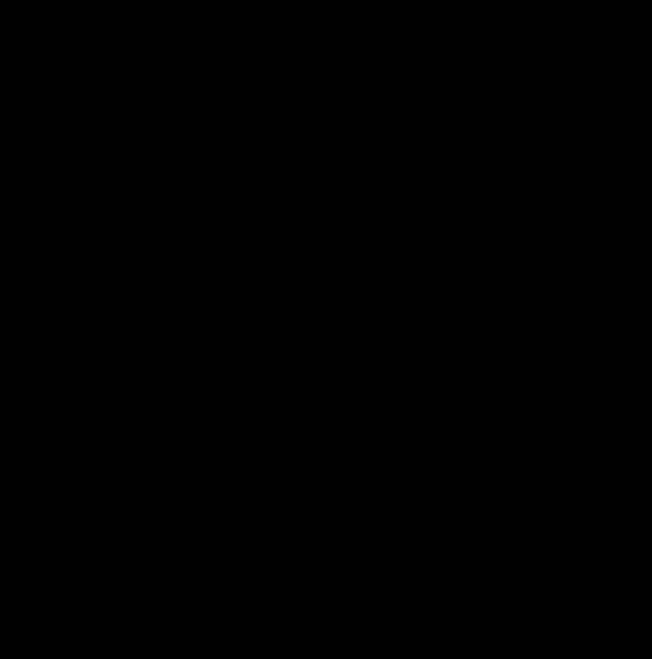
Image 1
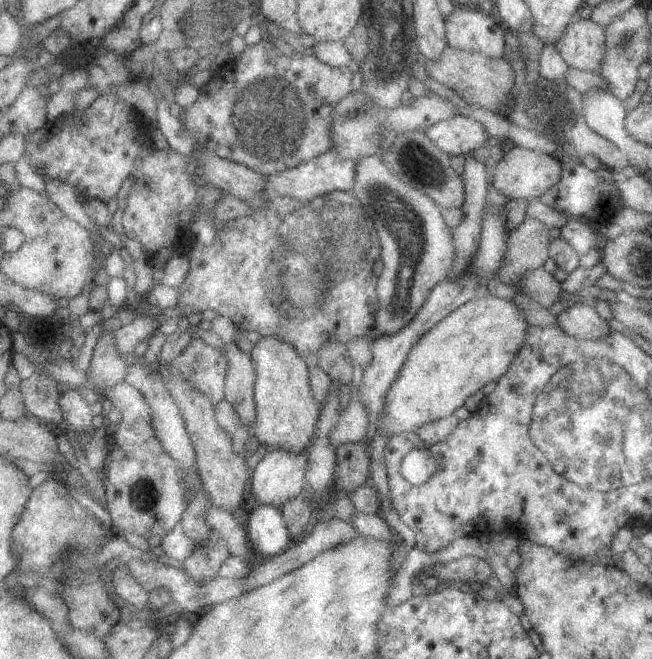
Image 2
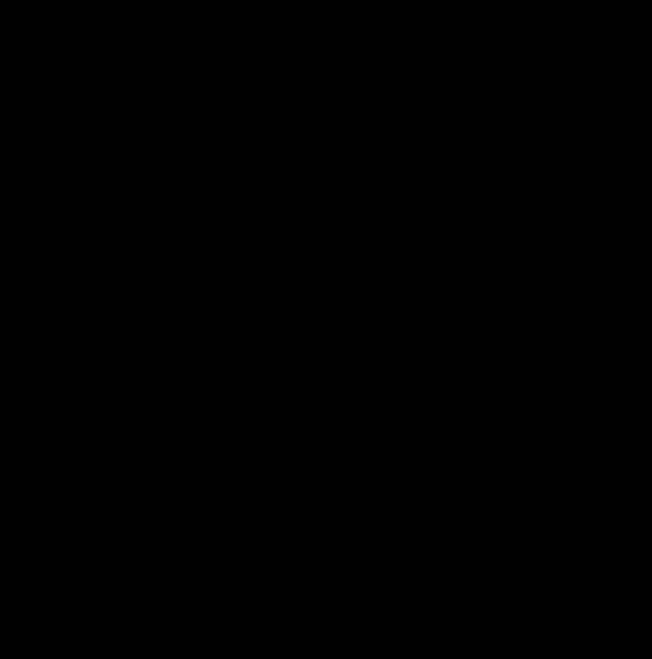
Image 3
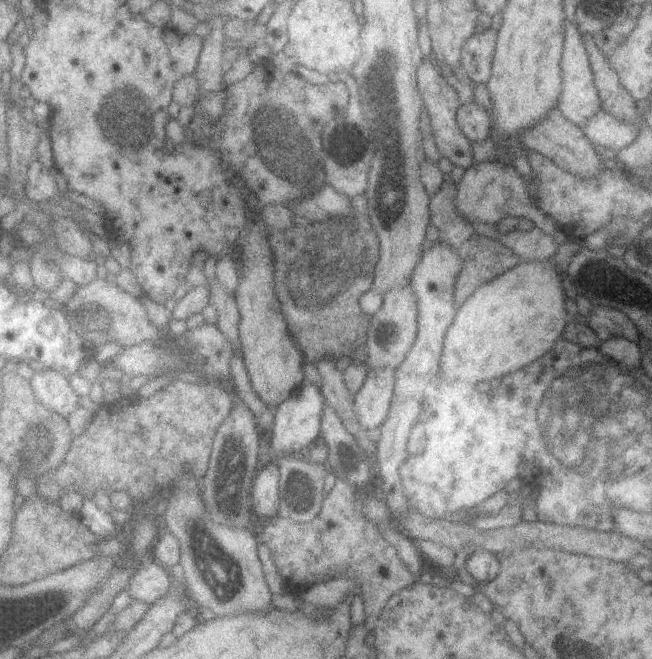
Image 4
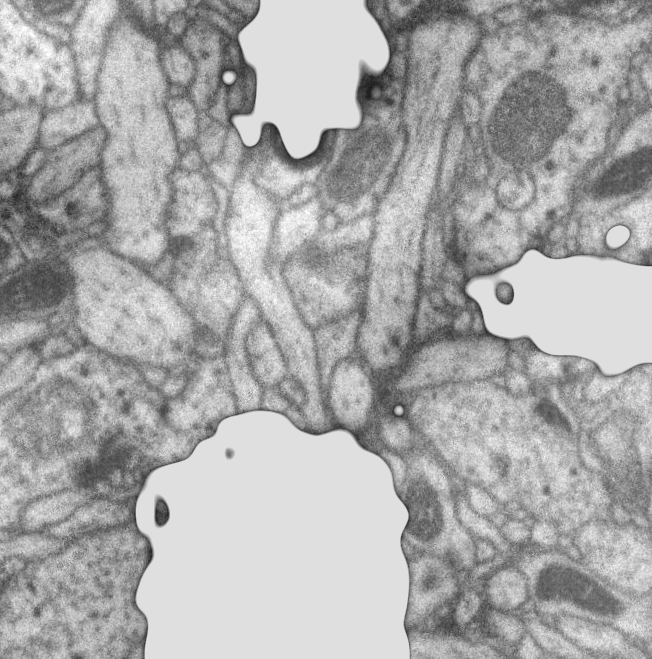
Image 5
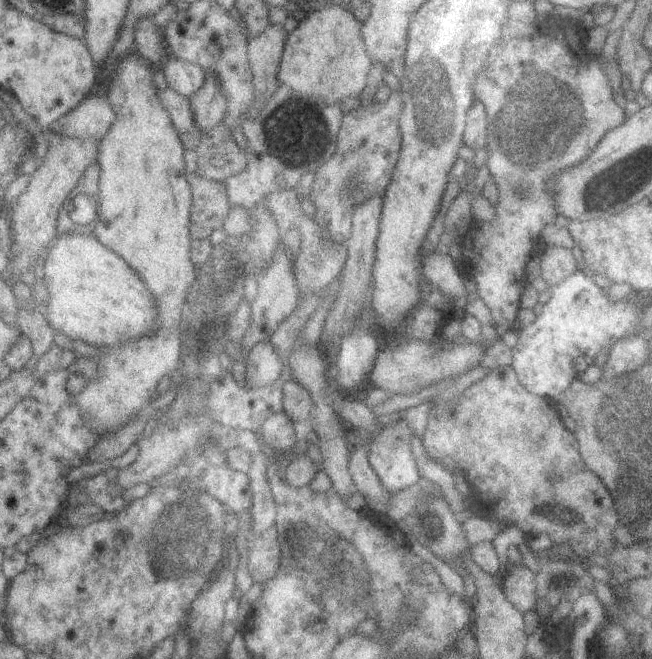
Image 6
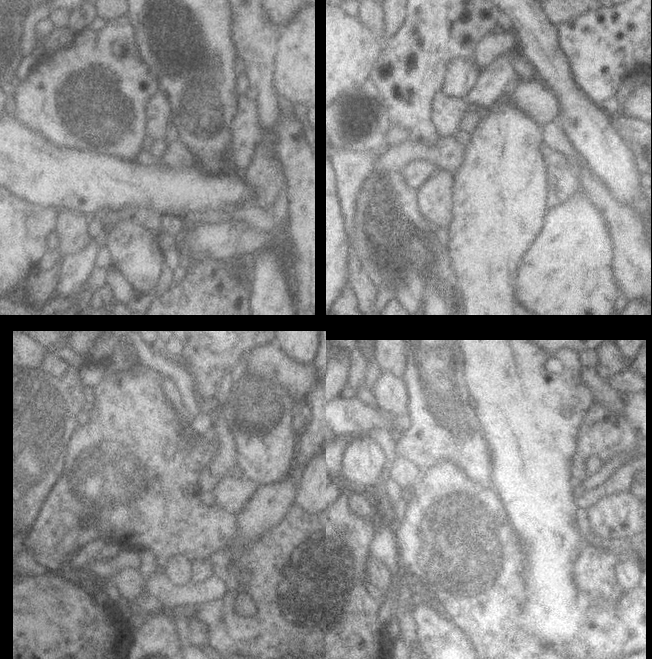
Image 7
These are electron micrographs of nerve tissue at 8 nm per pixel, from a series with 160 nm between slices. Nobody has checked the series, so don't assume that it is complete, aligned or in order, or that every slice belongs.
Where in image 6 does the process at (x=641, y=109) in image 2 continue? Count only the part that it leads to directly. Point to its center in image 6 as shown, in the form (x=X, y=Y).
(x=91, y=119)

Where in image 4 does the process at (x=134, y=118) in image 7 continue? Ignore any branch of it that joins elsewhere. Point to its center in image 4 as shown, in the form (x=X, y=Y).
(x=109, y=76)

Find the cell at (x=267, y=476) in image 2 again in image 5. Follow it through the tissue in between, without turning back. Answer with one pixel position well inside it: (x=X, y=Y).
(x=351, y=392)

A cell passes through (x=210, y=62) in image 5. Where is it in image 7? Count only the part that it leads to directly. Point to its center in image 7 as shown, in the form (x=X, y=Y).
(x=447, y=111)

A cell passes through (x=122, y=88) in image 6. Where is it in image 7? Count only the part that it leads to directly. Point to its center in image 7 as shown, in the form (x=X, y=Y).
(x=530, y=402)

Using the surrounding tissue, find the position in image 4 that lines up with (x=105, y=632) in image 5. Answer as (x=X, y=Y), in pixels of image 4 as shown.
(x=546, y=632)

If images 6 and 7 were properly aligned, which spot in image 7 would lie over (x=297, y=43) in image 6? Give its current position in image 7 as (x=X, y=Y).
(x=353, y=28)

